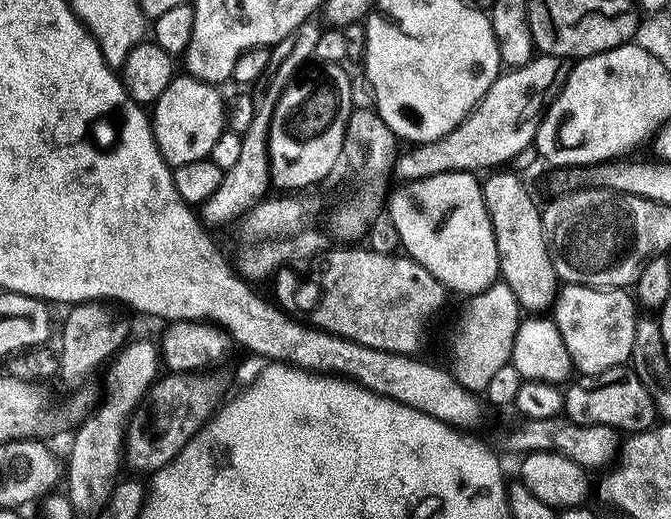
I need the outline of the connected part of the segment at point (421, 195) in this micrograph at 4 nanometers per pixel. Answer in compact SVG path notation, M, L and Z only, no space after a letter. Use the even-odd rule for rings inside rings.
M443 172L442 174L434 174L430 178L422 178L421 180L407 181L396 193L392 196L392 201L388 204L388 216L390 225L397 232L399 236L399 247L403 249L407 255L412 259L417 260L426 270L430 270L430 274L434 274L434 278L438 278L440 283L444 285L445 289L456 292L464 292L463 294L470 294L477 291L483 291L492 284L497 283L500 276L500 255L498 254L498 246L494 238L494 230L492 229L492 222L490 214L488 213L488 206L484 201L484 189L481 181L477 179L473 173L470 172Z

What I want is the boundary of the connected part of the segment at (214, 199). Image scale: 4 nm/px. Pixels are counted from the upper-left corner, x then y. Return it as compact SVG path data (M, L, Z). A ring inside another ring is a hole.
M257 82L251 85L252 90L252 117L249 125L240 137L242 151L238 153L238 162L226 169L224 181L210 194L203 204L199 205L198 215L205 225L228 224L239 221L249 213L256 204L269 195L272 178L272 161L268 158L268 131L272 121L269 101L266 98L266 83Z

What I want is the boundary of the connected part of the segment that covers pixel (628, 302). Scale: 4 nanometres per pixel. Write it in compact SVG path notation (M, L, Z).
M568 284L559 289L554 305L554 316L560 325L560 333L568 341L568 355L573 369L592 378L599 377L610 367L627 365L634 356L634 330L638 319L636 304L624 288L591 288L588 284Z

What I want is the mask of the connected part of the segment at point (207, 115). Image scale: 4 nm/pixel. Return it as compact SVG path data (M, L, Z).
M173 75L170 86L162 90L162 94L151 109L150 119L158 150L169 166L191 163L197 158L211 155L217 138L226 126L221 89L215 84L207 84L194 76Z

